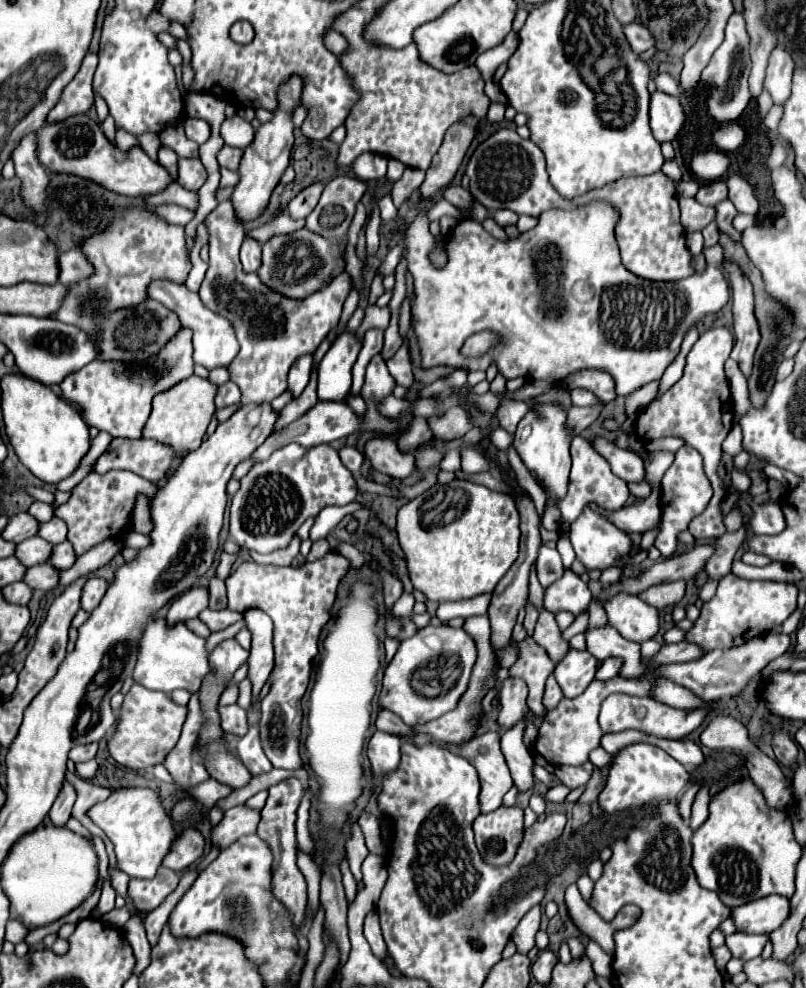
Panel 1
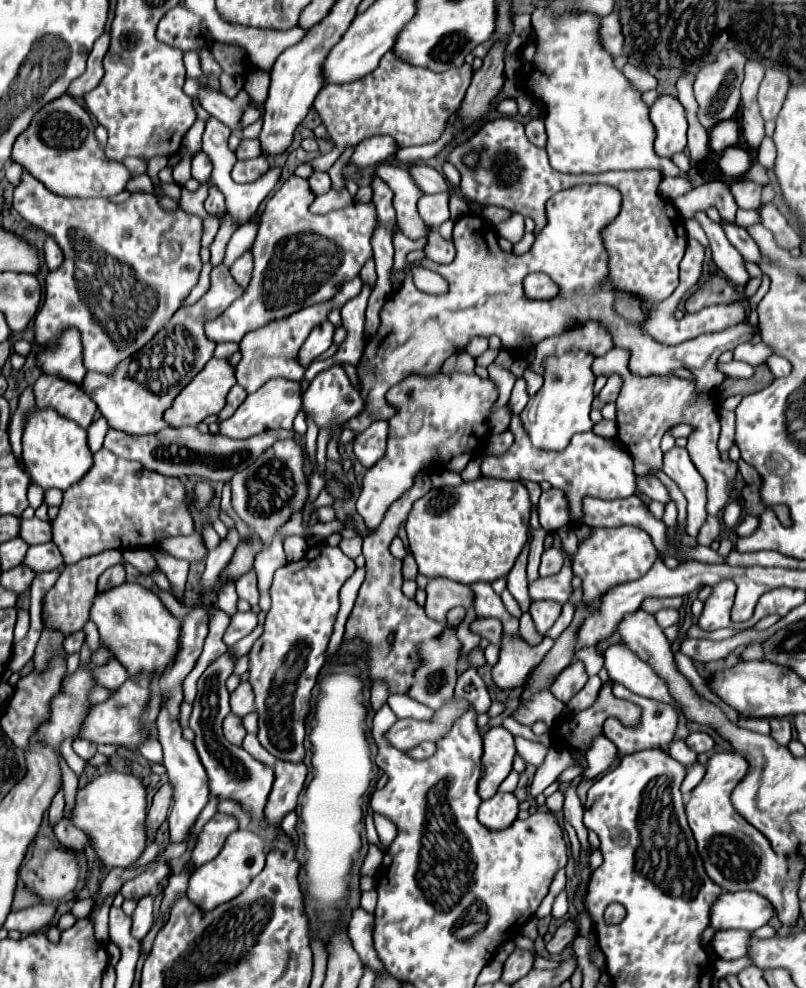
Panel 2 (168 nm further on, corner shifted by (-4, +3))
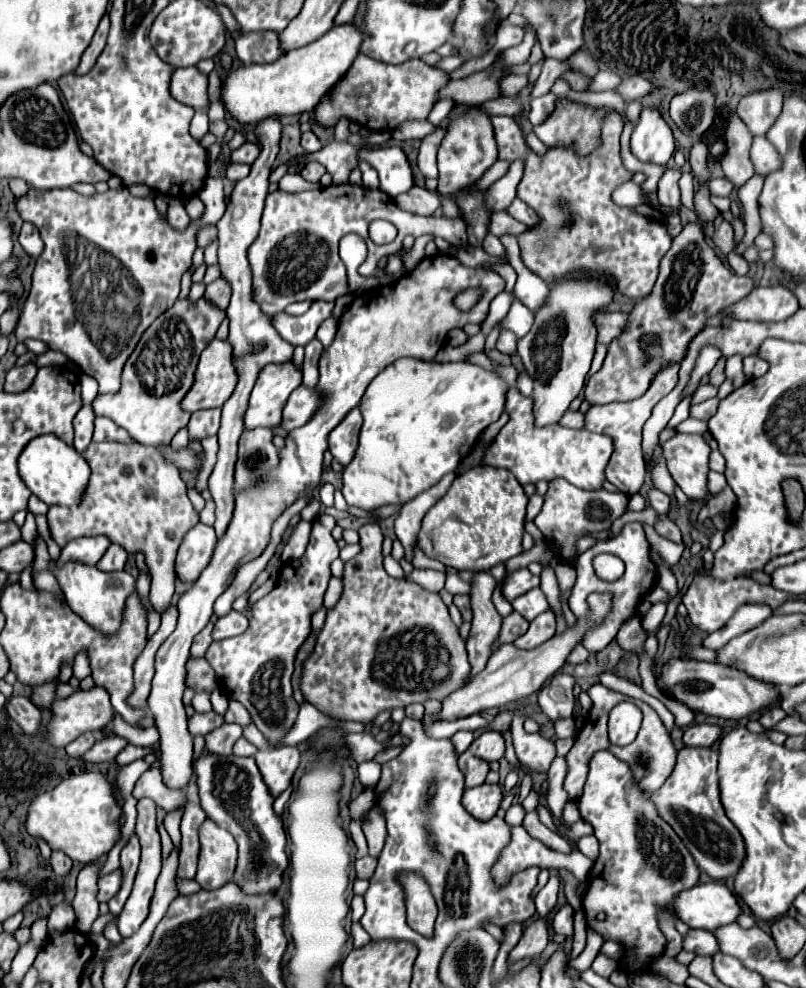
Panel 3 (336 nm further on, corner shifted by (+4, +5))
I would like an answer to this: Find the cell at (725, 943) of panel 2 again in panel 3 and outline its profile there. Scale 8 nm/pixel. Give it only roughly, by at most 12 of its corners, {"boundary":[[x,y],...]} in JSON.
{"boundary":[[691,930],[683,950],[713,956],[719,942],[713,932]]}

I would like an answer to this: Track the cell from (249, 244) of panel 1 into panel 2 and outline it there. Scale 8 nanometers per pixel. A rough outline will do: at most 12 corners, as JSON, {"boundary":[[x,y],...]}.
{"boundary":[[247,252],[231,266],[231,276],[247,288],[253,270],[253,256]]}

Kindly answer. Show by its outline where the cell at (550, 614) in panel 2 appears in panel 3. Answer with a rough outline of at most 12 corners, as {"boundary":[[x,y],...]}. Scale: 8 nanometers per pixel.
{"boundary":[[539,588],[515,598],[511,604],[527,620],[549,610]]}

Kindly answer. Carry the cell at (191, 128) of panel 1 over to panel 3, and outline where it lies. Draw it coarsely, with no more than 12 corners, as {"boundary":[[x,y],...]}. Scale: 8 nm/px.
{"boundary":[[195,112],[191,136],[201,140],[207,134],[207,114]]}

